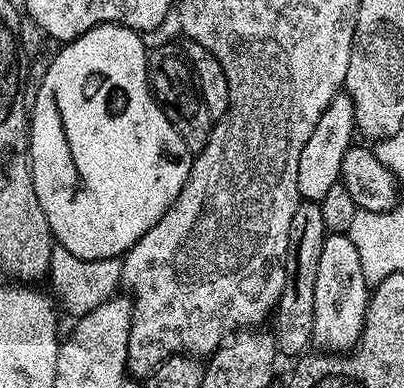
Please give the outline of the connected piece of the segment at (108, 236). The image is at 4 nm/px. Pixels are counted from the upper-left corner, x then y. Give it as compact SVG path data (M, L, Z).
M95 25L81 37L61 44L56 58L48 61L46 79L42 79L36 100L30 105L30 132L28 134L28 155L32 163L32 182L38 195L38 203L42 203L42 211L46 211L46 223L50 223L50 231L55 244L66 247L72 255L82 260L123 258L128 250L166 215L168 208L176 202L182 187L188 178L192 166L183 133L179 133L166 119L162 107L152 95L152 86L148 84L148 55L149 50L143 45L143 36L137 30L127 29L125 25Z

